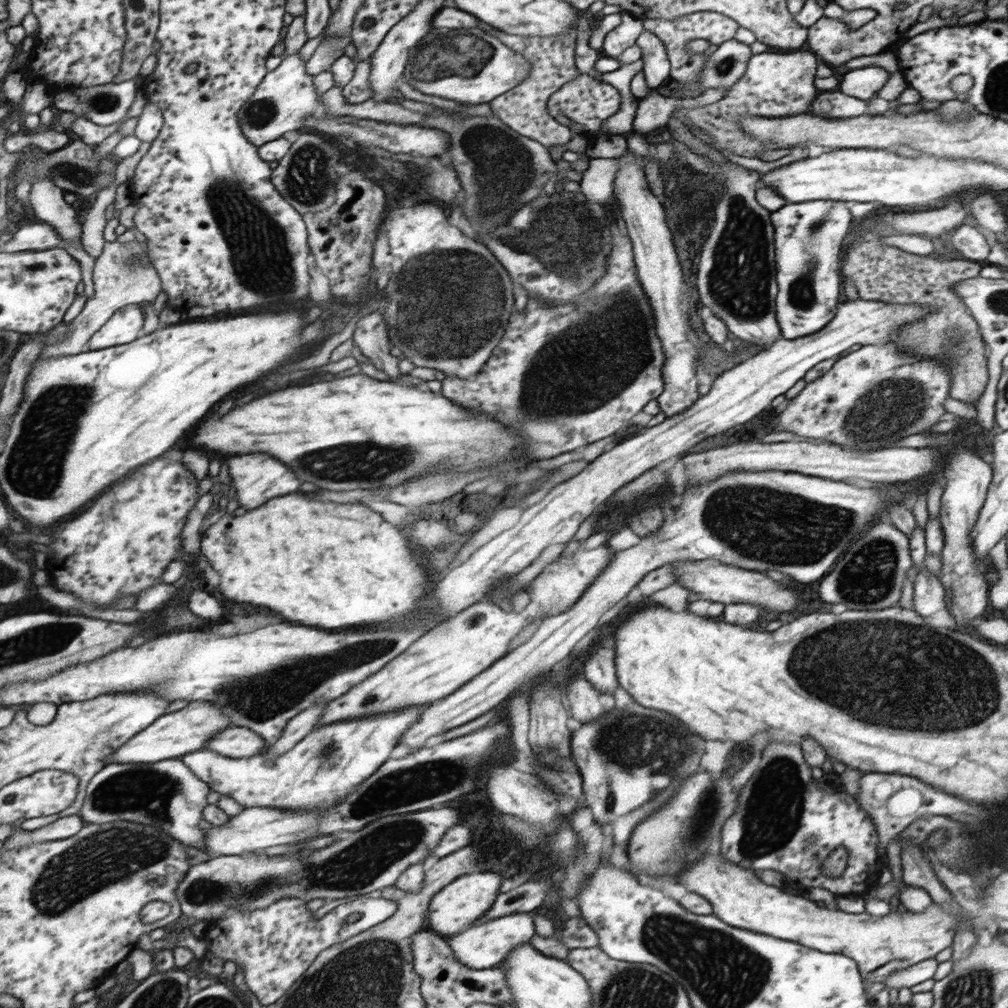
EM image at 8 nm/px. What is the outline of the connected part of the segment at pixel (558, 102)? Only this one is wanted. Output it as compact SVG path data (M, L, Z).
M582 74L582 77L566 83L560 91L557 91L551 97L549 109L550 114L562 113L577 124L582 124L588 137L593 139L602 136L602 134L608 134L602 131L602 126L604 126L607 118L620 110L621 103L622 96L620 92L610 83Z

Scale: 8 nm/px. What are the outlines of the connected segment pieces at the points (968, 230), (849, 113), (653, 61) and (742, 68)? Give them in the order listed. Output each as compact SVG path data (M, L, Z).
M962 224L946 237L945 242L951 243L956 248L960 258L984 262L991 247L979 229L978 226Z
M836 88L823 91L820 96L817 96L812 114L822 118L854 118L865 114L867 103Z
M643 29L637 39L637 45L642 49L642 58L644 57L642 73L645 75L646 84L656 90L668 79L671 70L663 42L653 32Z
M735 39L723 42L705 65L698 79L700 85L704 90L718 87L728 90L744 75L752 56L752 48L748 44Z

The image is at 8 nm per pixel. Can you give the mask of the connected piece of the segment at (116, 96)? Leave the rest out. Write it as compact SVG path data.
M139 76L124 84L112 83L90 86L90 88L70 88L66 92L58 92L58 96L55 97L55 106L64 112L70 112L73 116L89 118L100 126L112 126L112 124L124 122L130 116L130 110L138 98L138 90L141 89L138 80L142 80L142 77Z

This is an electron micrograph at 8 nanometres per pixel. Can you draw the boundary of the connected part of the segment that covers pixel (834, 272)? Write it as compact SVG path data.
M820 200L810 205L786 202L773 212L778 261L777 321L783 338L794 340L822 331L836 317L836 310L830 308L840 302L840 252L853 224L849 206L840 200Z

